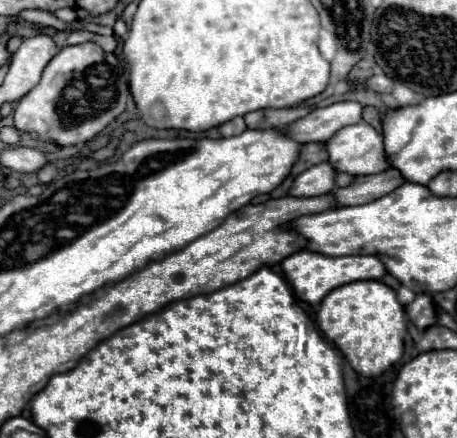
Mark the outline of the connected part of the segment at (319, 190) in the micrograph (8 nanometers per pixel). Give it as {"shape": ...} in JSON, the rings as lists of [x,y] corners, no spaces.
{"shape":[[[318,163],[304,173],[300,173],[290,189],[290,195],[294,197],[318,197],[326,195],[336,187],[336,169],[330,169],[330,165]]]}

